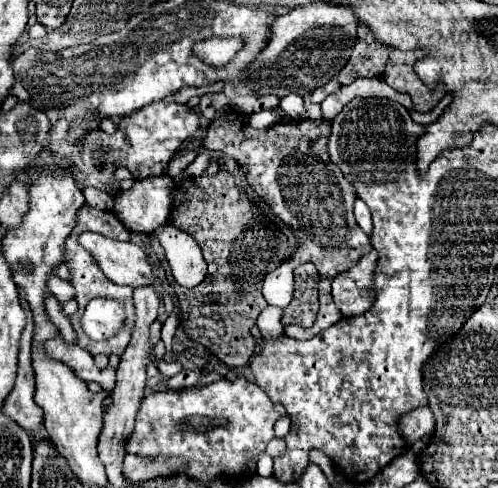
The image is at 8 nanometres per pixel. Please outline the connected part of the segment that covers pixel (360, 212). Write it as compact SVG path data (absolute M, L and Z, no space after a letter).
M357 199L357 201L355 201L355 219L357 219L359 227L361 227L365 233L371 233L371 229L373 229L371 213L369 213L369 209L363 205L363 201L361 201L361 199Z

